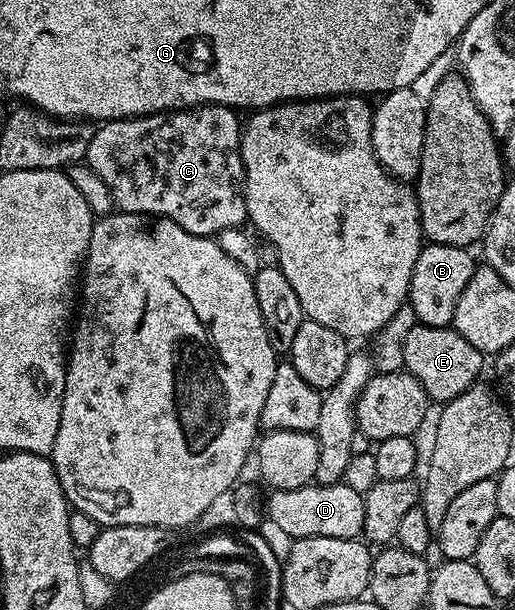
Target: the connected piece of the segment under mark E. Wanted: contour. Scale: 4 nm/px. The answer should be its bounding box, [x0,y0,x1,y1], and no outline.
[403,323,483,401]

